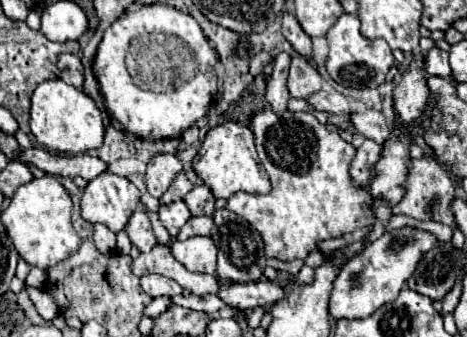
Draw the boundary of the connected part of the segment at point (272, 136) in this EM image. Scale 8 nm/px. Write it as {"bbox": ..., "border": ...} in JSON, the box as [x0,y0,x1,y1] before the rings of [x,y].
{"bbox":[228,107,374,263],"border":[[[270,107],[252,119],[250,129],[254,131],[258,157],[270,177],[272,191],[268,195],[236,193],[234,197],[228,199],[228,209],[244,217],[254,229],[262,233],[268,257],[274,257],[284,263],[294,259],[304,259],[312,249],[316,249],[318,241],[342,237],[344,233],[352,233],[356,229],[362,229],[364,225],[374,223],[370,195],[366,195],[364,189],[356,187],[350,177],[350,163],[356,153],[352,143],[342,139],[338,133],[330,131],[324,123],[320,123],[310,113],[284,111],[282,115],[278,115]]]}

